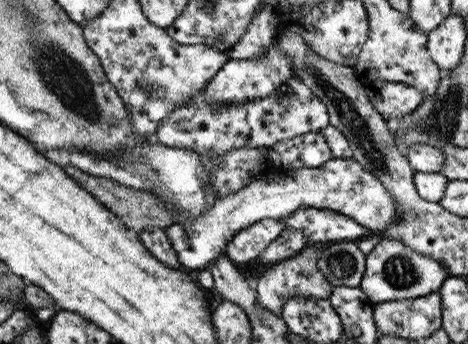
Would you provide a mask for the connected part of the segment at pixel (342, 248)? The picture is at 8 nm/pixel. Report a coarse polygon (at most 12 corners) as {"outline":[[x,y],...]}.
{"outline":[[329,241],[317,269],[329,285],[355,288],[366,255],[353,241]]}

